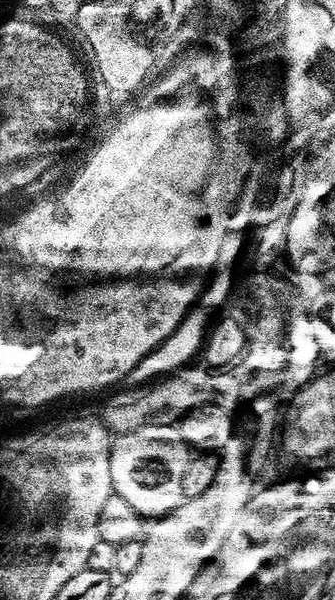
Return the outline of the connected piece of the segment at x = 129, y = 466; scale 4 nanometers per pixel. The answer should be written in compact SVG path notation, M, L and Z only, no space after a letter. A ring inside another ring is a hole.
M143 425L113 439L111 449L111 485L113 494L123 497L131 509L142 517L160 517L171 513L185 498L183 477L191 449L183 441L176 425Z

